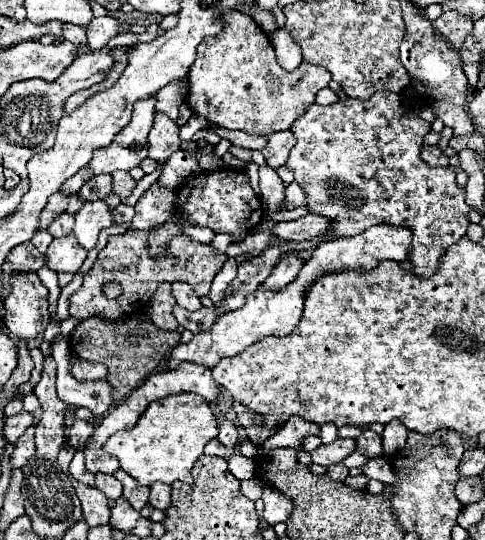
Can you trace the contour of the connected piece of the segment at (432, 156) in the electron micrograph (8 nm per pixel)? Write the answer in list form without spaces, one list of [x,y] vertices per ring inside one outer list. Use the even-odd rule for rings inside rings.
[[[424,146],[424,162],[428,166],[448,166],[448,156],[438,146]]]

